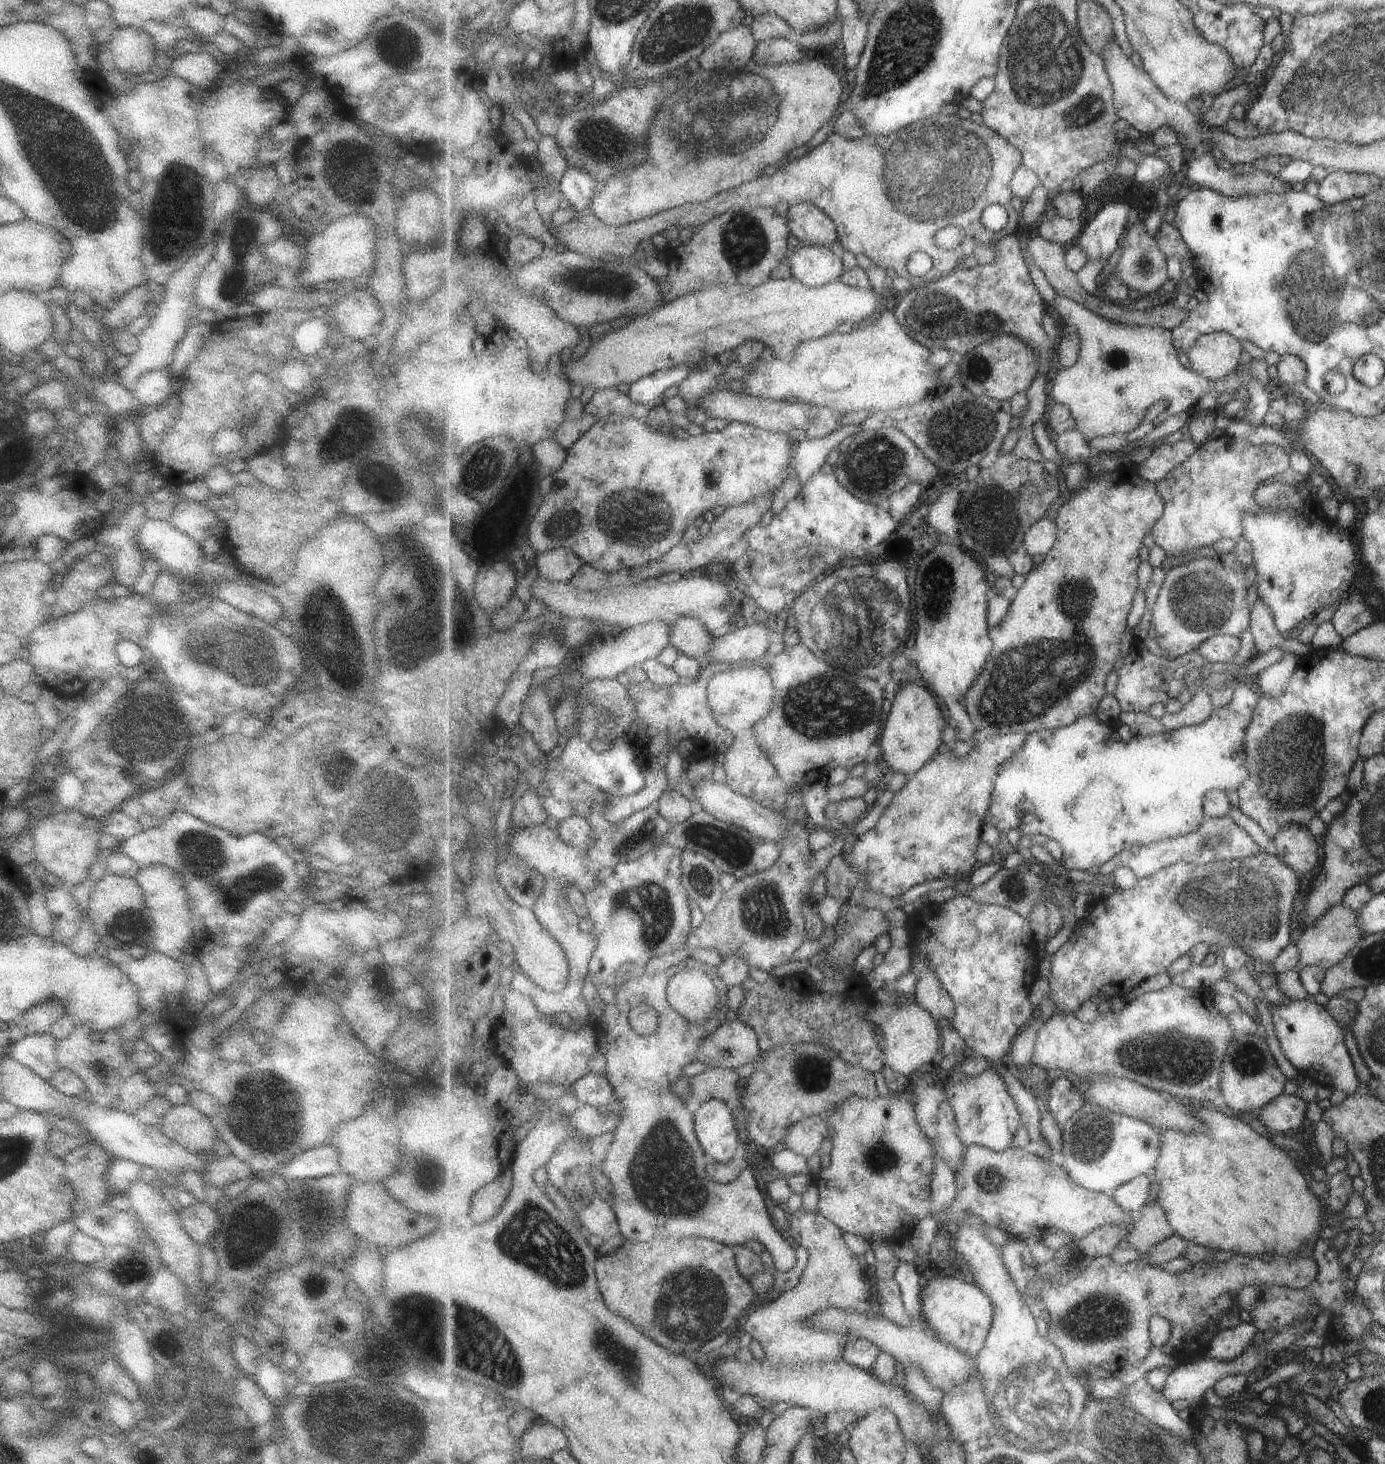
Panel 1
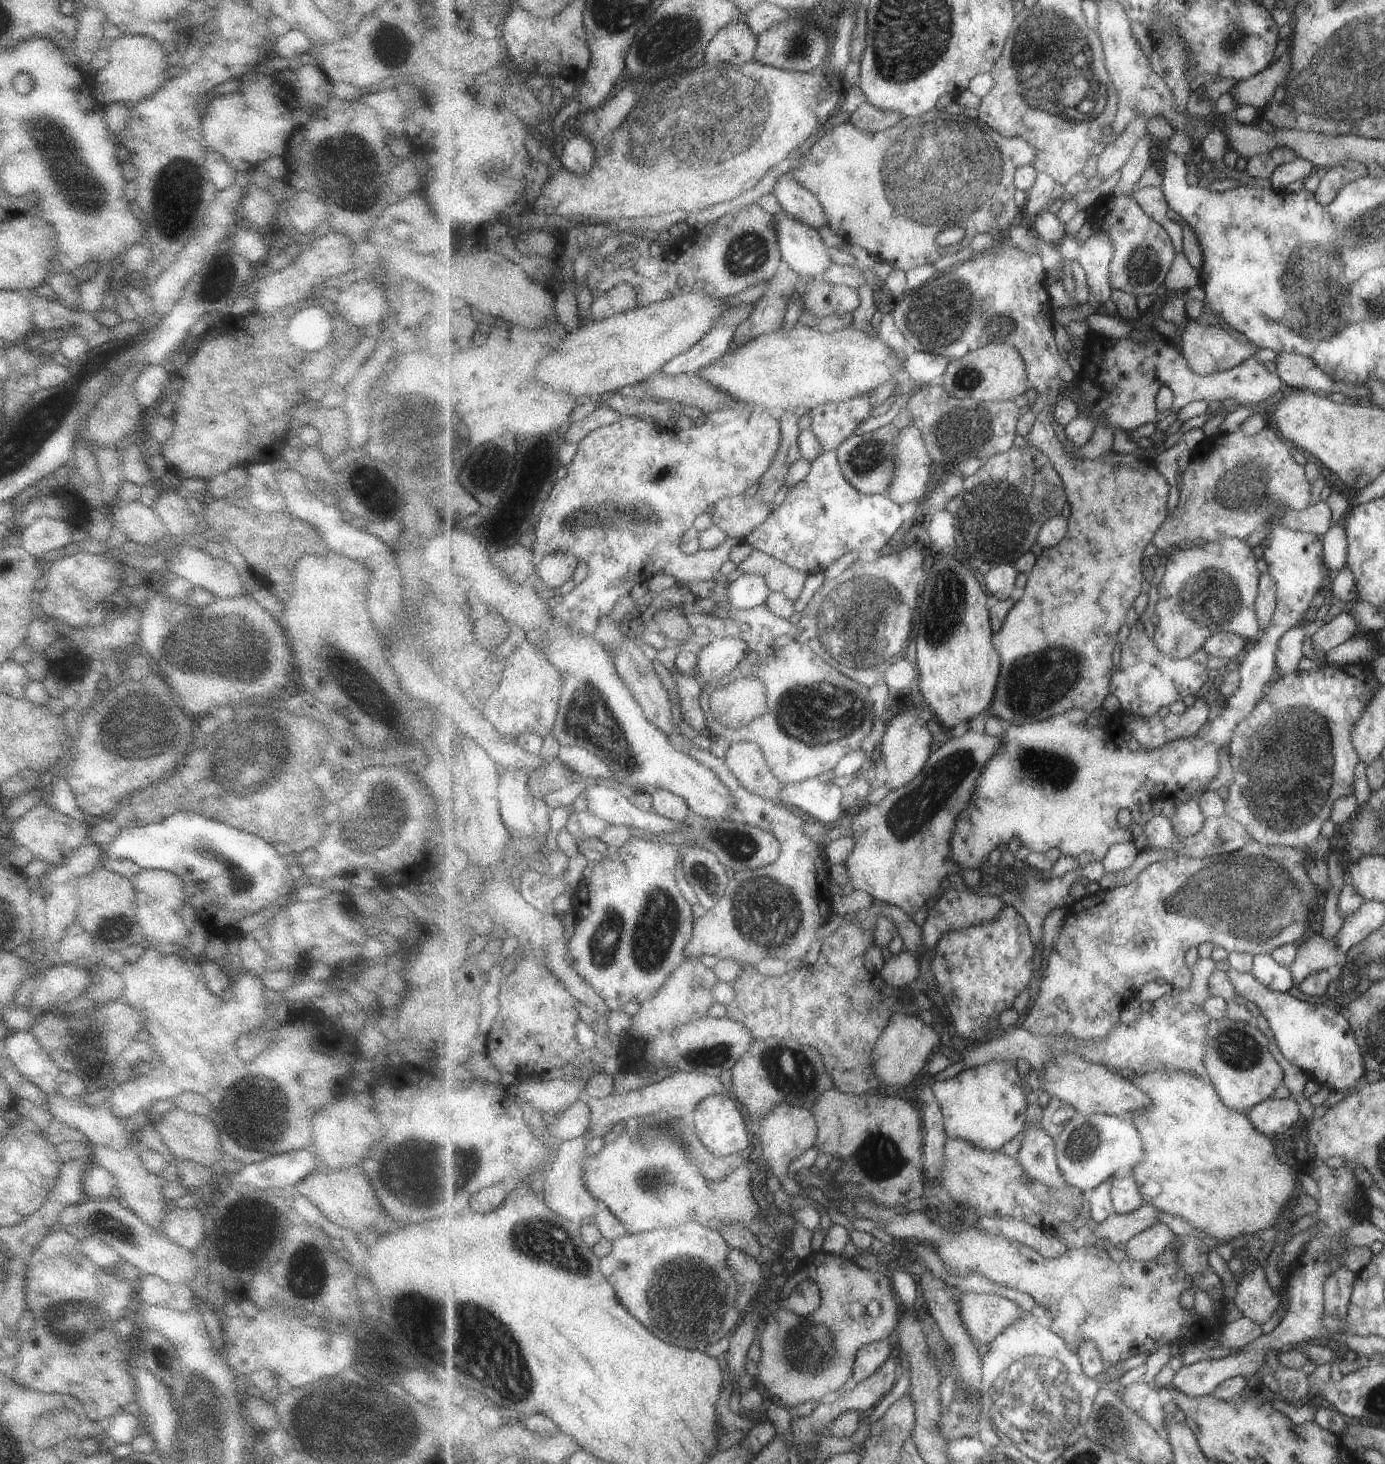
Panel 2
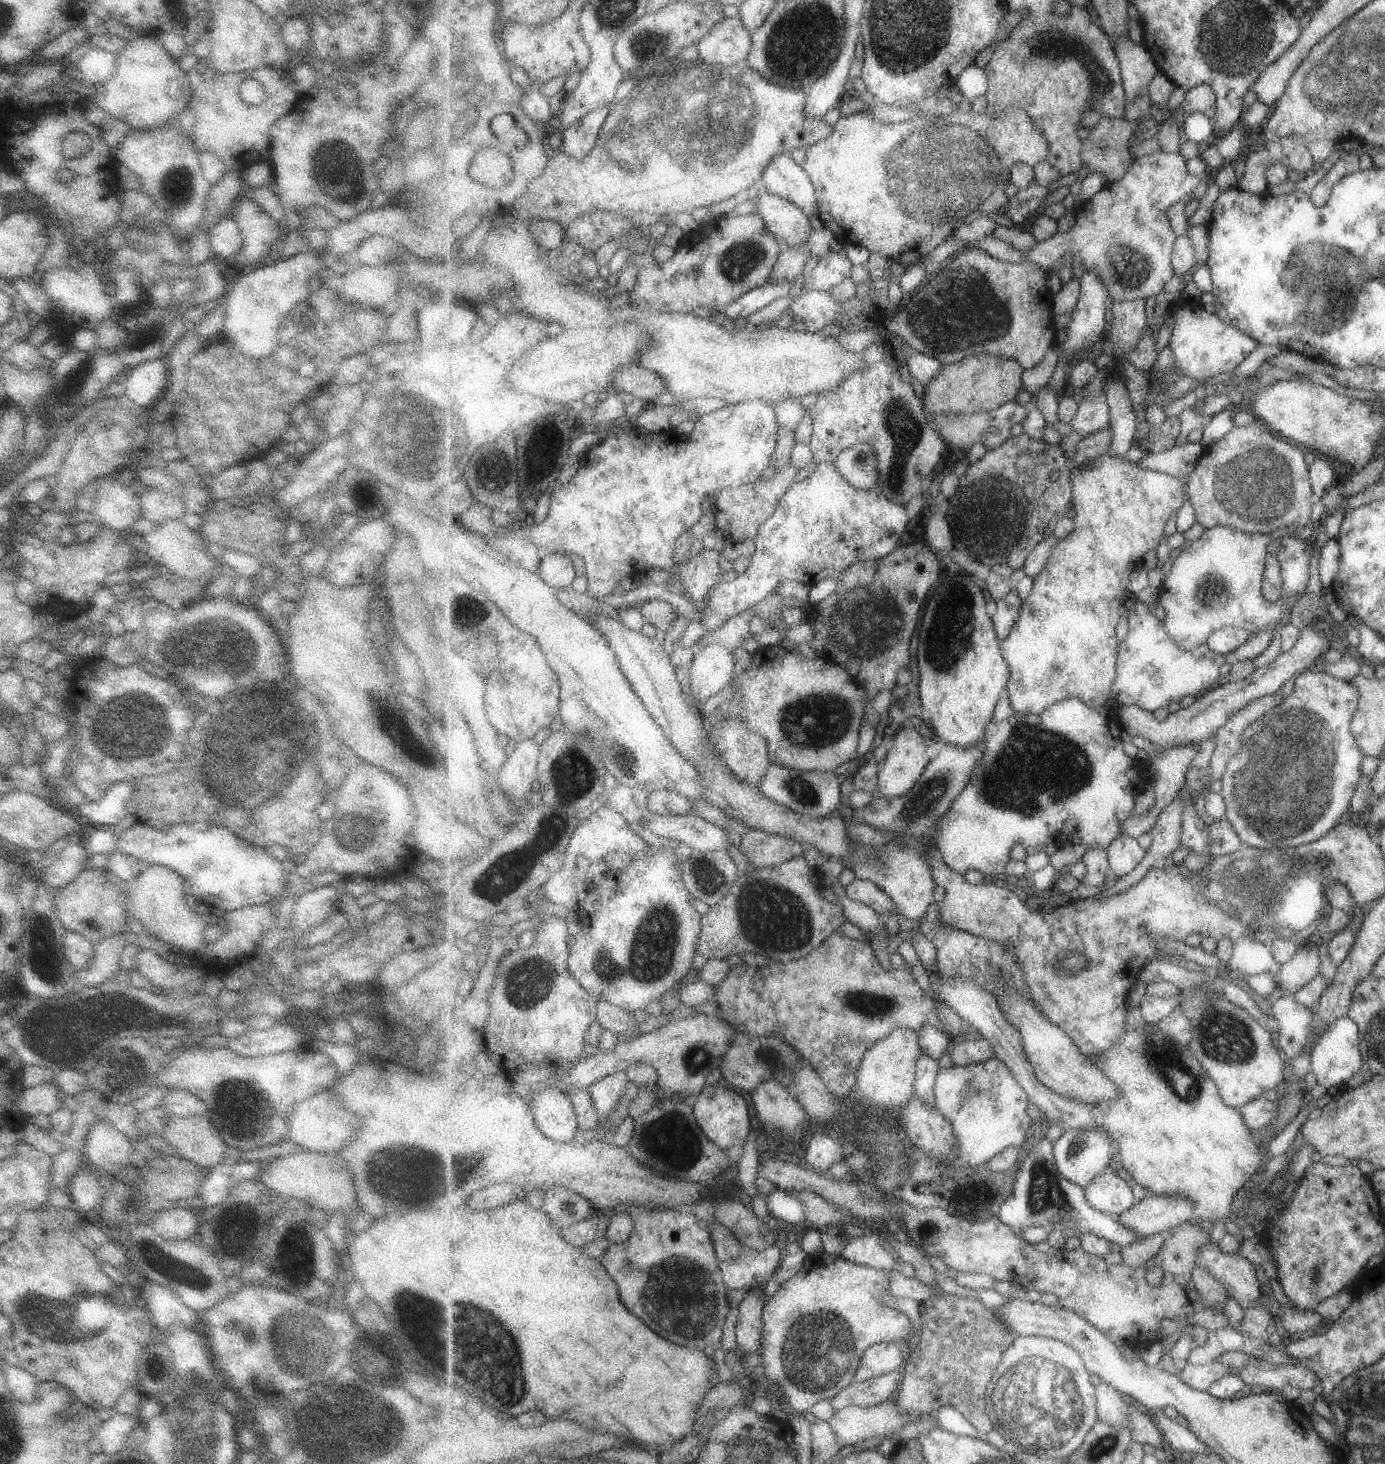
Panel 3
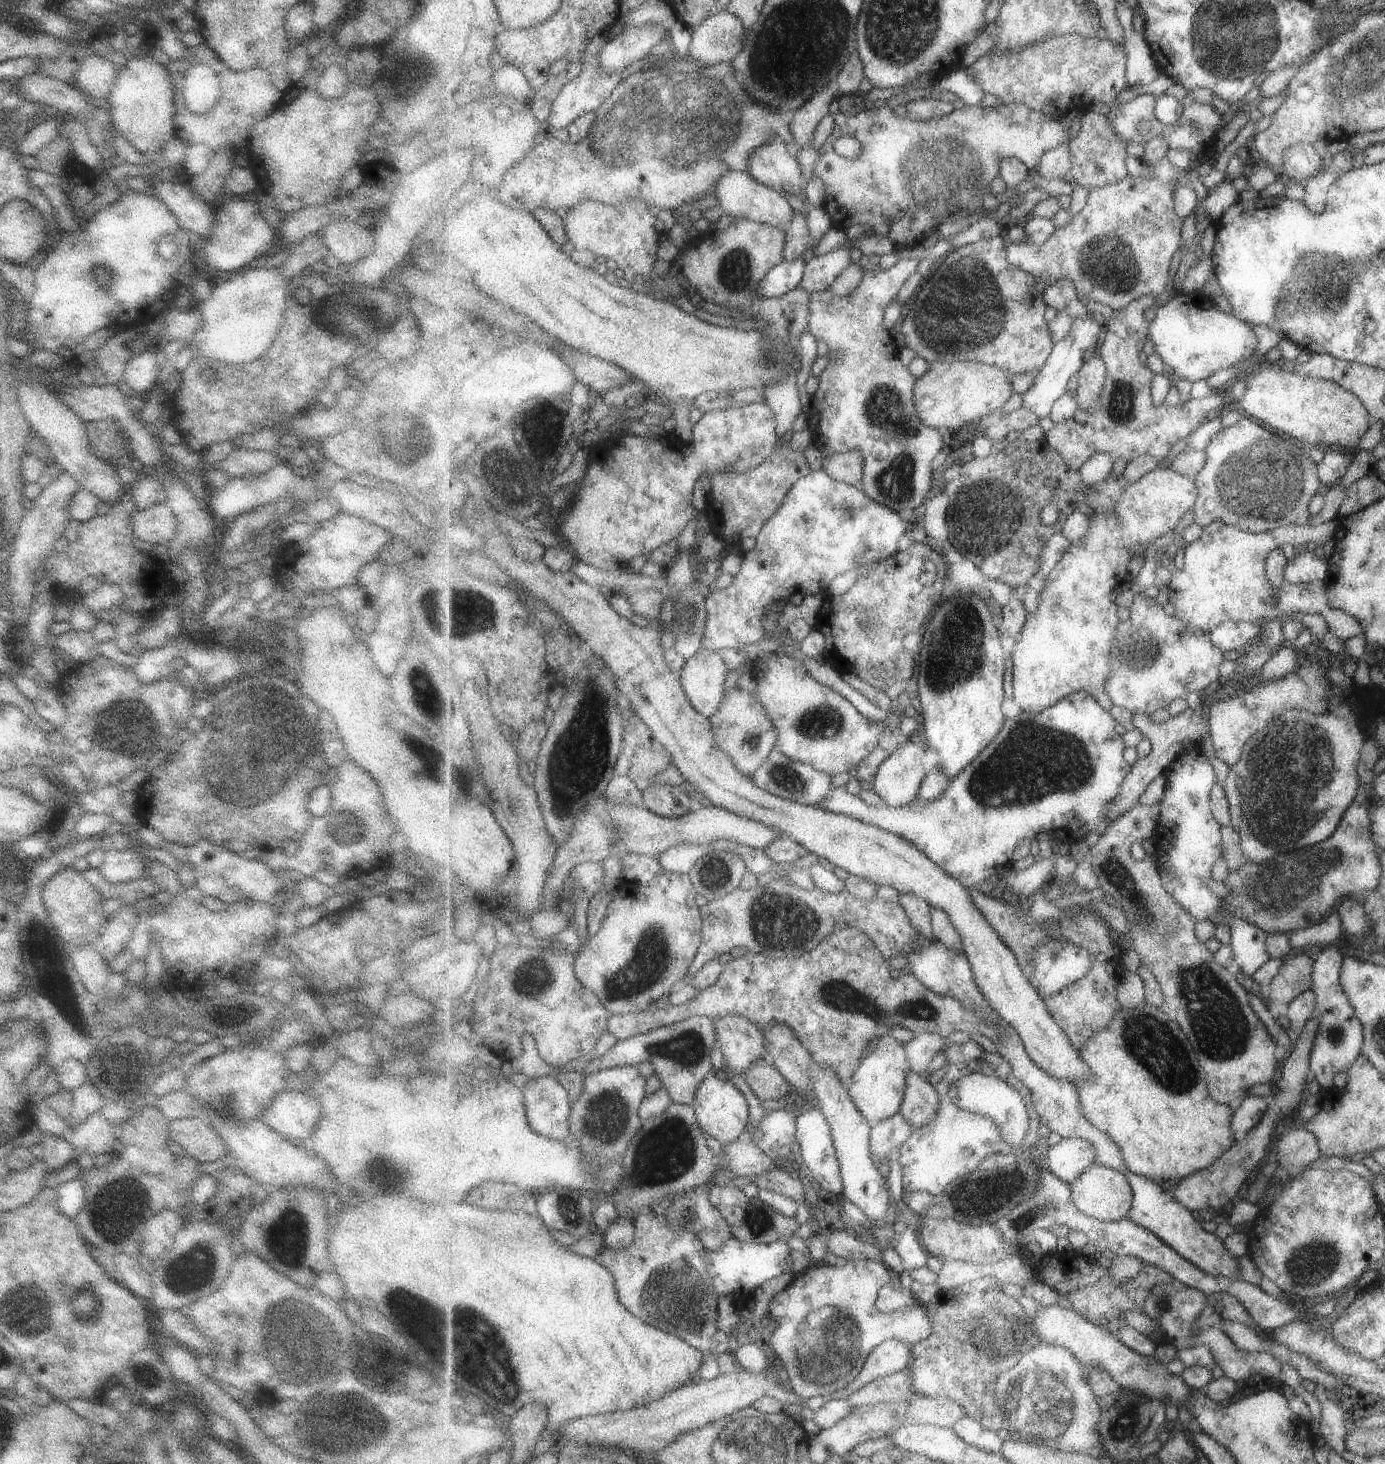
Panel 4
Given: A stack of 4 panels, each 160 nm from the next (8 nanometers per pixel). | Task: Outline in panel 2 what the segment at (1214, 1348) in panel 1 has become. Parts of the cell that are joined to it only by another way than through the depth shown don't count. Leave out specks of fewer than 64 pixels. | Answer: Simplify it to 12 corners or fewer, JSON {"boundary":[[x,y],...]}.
{"boundary":[[1243,1316],[1225,1325],[1220,1344],[1241,1350],[1265,1332]]}

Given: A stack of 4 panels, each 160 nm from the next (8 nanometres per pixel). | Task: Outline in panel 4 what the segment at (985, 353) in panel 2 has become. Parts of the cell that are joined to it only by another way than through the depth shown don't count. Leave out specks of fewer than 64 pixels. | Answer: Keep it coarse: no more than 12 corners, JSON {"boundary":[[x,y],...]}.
{"boundary":[[937,361],[916,379],[921,422],[949,432],[1003,408],[1008,372]]}

